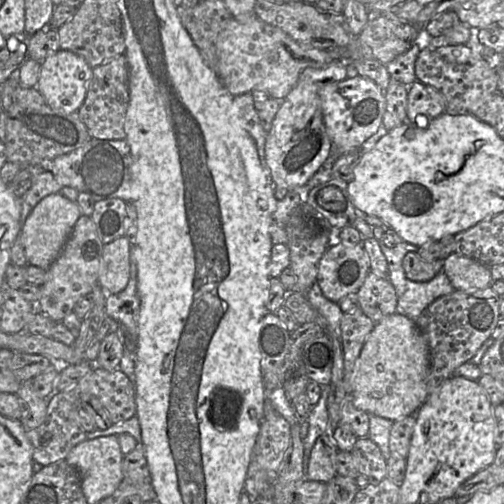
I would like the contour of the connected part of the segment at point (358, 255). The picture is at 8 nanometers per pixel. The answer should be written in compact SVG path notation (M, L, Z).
M336 239L319 262L317 283L332 302L357 292L370 272L369 255L363 244L347 244Z

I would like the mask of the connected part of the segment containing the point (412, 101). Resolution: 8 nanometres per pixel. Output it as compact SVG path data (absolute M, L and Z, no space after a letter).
M418 80L408 87L407 95L407 120L418 128L426 128L429 121L446 112L444 96L434 87Z

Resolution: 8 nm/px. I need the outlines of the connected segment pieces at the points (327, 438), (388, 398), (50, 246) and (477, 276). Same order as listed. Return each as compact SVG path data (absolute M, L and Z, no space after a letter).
M328 425L326 432L318 437L313 446L306 464L305 478L323 483L330 482L337 475L336 456L338 451L339 450L333 440L333 432Z
M393 313L375 324L357 358L351 375L351 395L360 410L391 421L415 415L428 398L430 355L427 339L415 321Z
M59 192L41 199L27 216L19 234L24 247L27 264L48 269L61 252L76 221L81 215L77 203Z
M452 253L443 261L442 271L455 290L485 289L493 282L490 267L456 253Z

